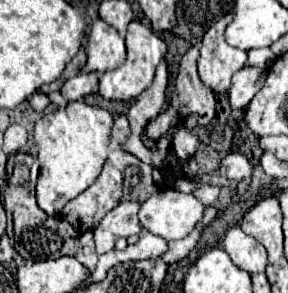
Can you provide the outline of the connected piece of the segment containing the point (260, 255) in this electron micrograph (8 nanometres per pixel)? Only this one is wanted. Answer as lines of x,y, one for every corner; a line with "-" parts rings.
239,225
231,227
225,233
223,249
229,253
233,263
239,269
245,269
247,273
265,271
265,267
267,267
267,251
263,249
263,245
259,245
259,241
255,241
255,237
243,233
243,229

